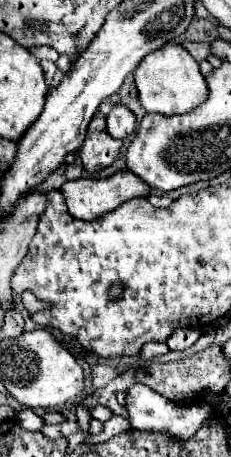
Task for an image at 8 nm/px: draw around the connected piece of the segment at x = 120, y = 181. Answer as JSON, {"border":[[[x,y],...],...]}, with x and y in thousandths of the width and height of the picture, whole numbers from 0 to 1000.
{"border":[[[519,372],[502,381],[485,381],[476,389],[442,389],[442,394],[303,394],[268,407],[268,425],[286,433],[294,460],[320,477],[346,481],[407,481],[494,455],[511,455],[519,446],[537,446],[545,438],[571,433],[606,433],[606,429],[641,429],[649,425],[649,407],[623,403],[623,394],[606,394],[597,385],[580,385],[563,372]]]}

